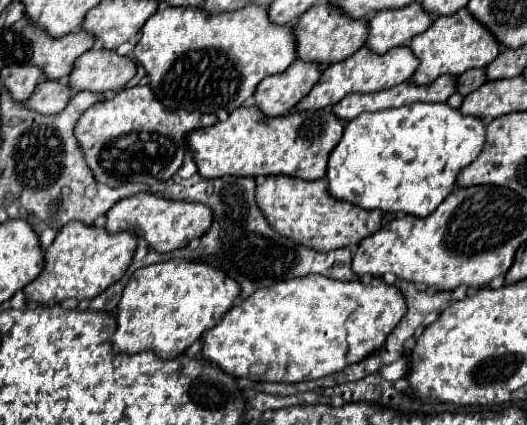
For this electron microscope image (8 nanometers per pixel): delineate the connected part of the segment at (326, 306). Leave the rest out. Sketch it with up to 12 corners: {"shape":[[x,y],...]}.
{"shape":[[310,274],[202,334],[238,378],[316,380],[380,350],[406,300]]}

